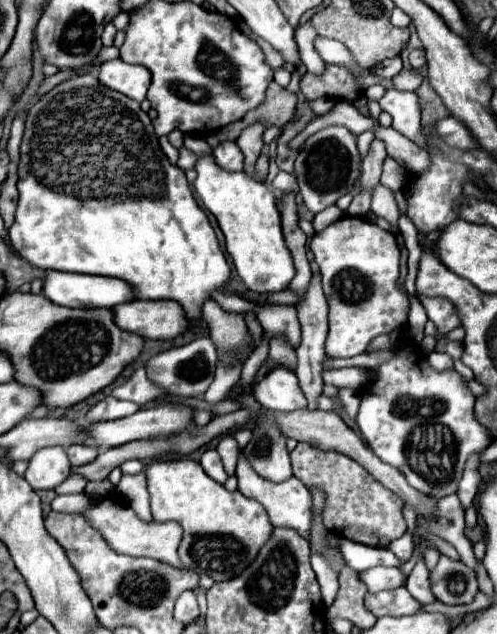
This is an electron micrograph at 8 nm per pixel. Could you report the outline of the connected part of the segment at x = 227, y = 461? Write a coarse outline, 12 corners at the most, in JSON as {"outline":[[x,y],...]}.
{"outline":[[232,436],[216,446],[226,474],[234,476],[240,446]]}

